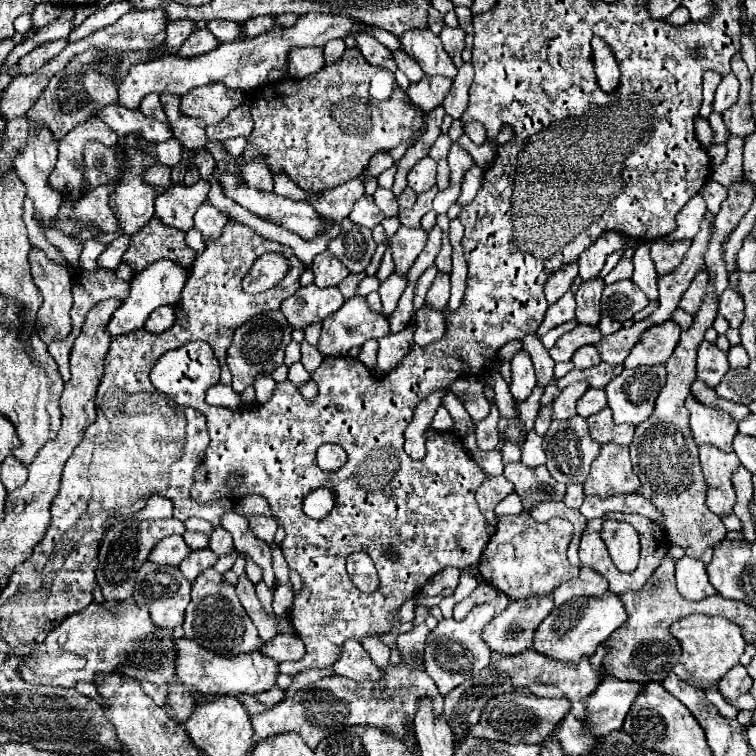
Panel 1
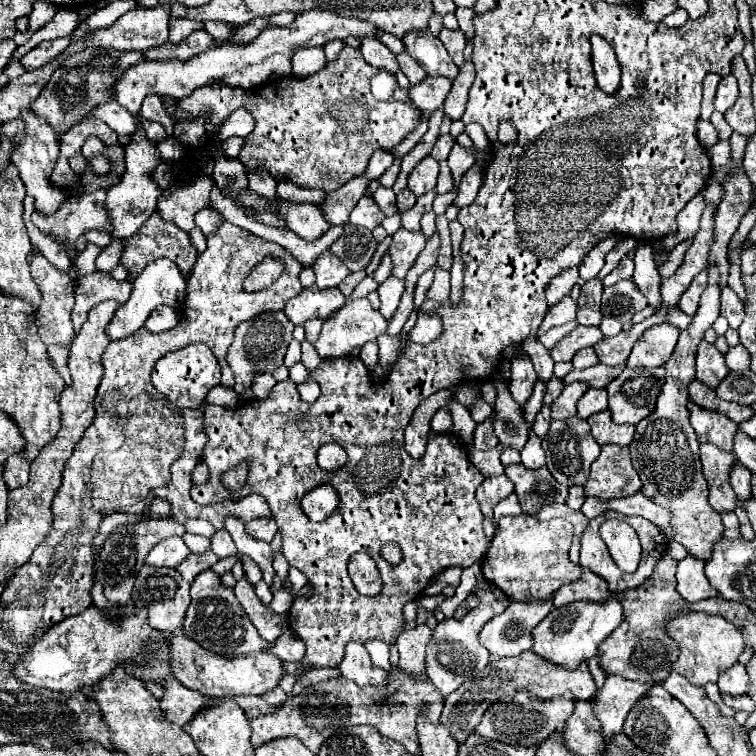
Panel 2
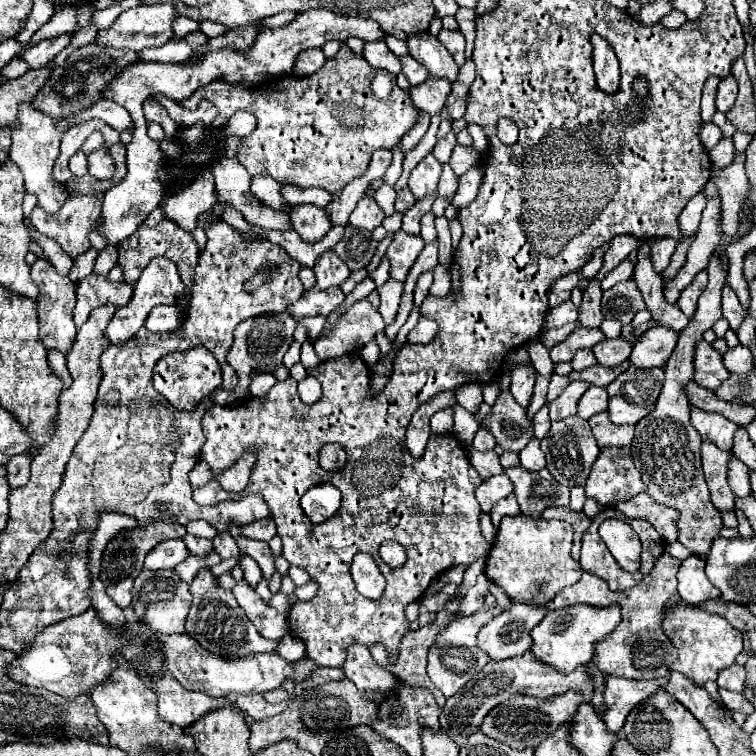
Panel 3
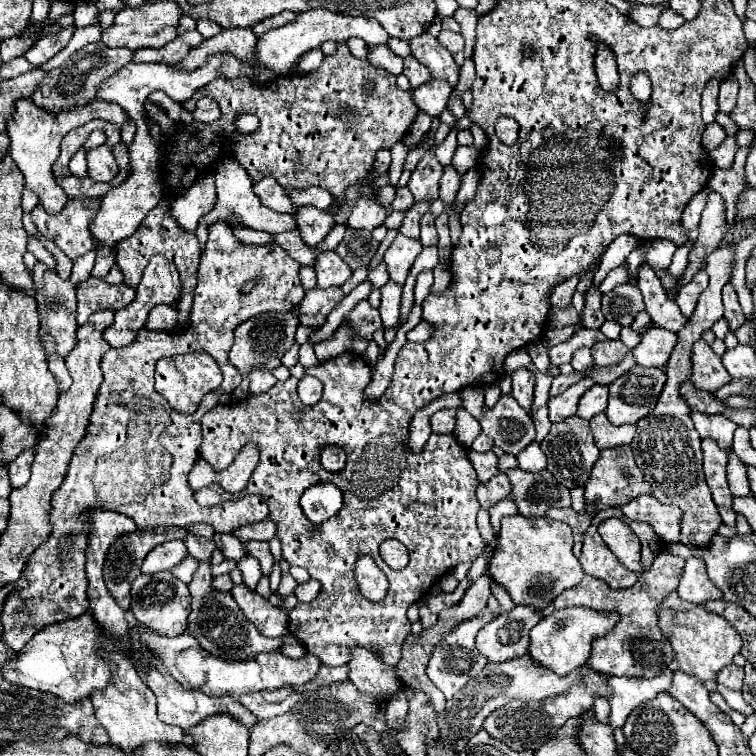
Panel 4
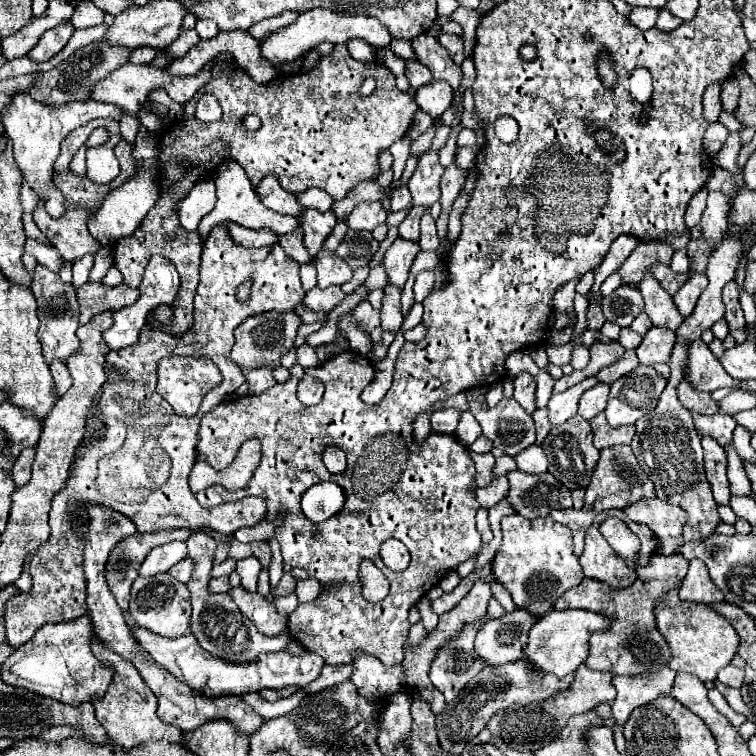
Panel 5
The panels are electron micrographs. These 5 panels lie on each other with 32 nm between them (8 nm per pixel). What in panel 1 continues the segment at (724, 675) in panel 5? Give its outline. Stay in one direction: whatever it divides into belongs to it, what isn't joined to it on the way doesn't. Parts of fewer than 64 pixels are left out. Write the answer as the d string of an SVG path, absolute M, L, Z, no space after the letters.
M738 664L736 668L732 668L726 676L722 676L722 680L718 682L718 690L726 700L736 700L738 696L746 694L752 686L752 678L748 676L746 668L742 664Z

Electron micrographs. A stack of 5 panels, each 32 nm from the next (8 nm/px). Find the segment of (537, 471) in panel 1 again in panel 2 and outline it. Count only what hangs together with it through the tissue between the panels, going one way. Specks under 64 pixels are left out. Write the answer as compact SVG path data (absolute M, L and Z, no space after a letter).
M510 464L504 474L512 480L524 514L536 514L542 504L564 502L568 496L568 488L556 482L546 466L528 470L524 464Z

